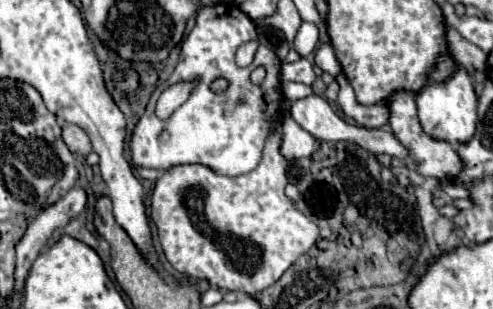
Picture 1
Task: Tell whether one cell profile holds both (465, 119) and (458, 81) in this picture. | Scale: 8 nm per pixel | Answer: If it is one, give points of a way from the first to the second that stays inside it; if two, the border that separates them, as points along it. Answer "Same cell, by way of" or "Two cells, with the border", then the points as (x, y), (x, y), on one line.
Same cell, by way of (466, 116), (456, 111), (453, 88)

